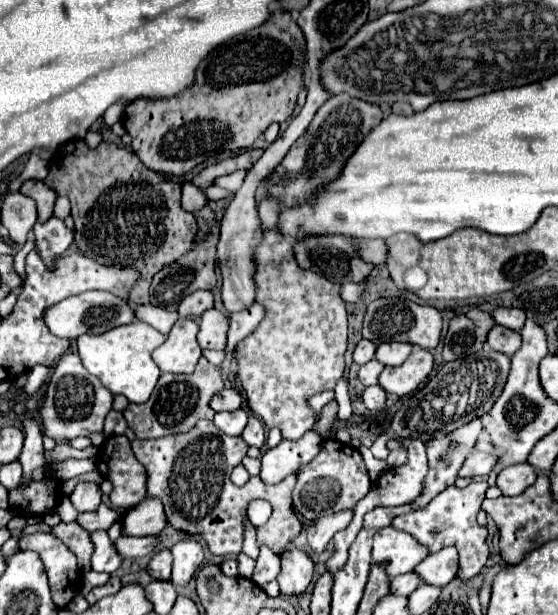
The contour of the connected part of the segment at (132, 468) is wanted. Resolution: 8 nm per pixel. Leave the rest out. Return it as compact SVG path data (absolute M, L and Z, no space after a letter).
M112 435L102 443L96 455L96 469L112 483L112 507L128 511L144 499L148 473L132 455L126 435Z

